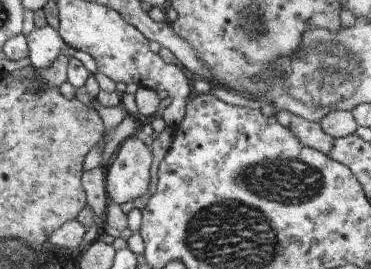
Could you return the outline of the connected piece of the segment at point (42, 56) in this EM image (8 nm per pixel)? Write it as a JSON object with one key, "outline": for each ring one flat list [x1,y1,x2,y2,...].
{"outline":[[49,24,44,25,44,27,35,27,30,34,26,35,26,39,31,65,39,72,47,70,58,55,75,57,82,61,84,67,91,74,94,75,98,72,91,55,70,47]]}

